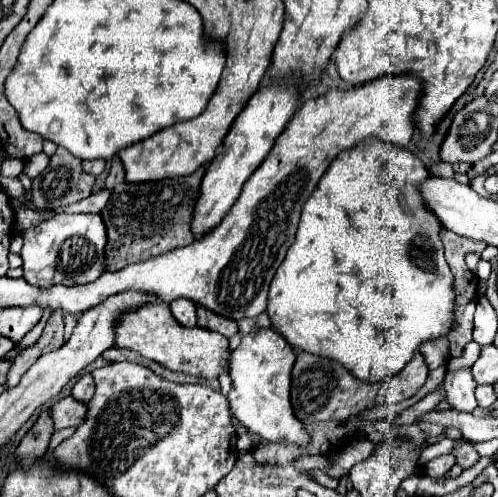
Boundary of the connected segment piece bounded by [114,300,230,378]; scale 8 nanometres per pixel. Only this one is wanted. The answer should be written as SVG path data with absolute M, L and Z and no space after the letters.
M150 300L148 304L142 304L116 320L114 346L136 350L144 358L154 360L168 370L192 374L198 378L218 378L228 370L228 340L224 340L224 336L218 332L204 332L204 328L180 328L180 324L172 320L168 306L160 304L158 300Z

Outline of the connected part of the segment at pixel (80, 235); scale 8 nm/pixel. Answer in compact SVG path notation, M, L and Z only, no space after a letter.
M58 214L50 220L40 222L38 226L32 226L22 232L24 246L22 246L22 268L24 268L24 280L38 288L50 288L54 284L74 286L74 284L88 284L96 280L104 272L104 222L100 220L100 214Z

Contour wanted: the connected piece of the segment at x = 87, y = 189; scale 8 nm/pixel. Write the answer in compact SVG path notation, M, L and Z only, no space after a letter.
M58 148L42 174L32 180L32 202L36 208L60 208L92 194L94 176L82 170L82 160Z

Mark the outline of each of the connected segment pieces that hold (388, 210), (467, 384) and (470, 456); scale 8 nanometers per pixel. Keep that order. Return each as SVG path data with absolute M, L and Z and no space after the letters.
M364 140L364 144L358 144L356 148L342 152L328 168L328 172L322 176L318 188L312 192L312 196L306 200L300 212L300 222L298 230L292 242L292 248L288 248L284 262L278 266L270 290L268 290L268 306L266 312L270 316L272 328L286 338L286 342L300 352L310 352L320 358L334 360L342 364L354 378L360 382L382 382L394 374L398 374L414 356L418 346L422 342L448 336L450 330L454 328L454 276L444 260L444 246L440 242L438 232L442 230L440 224L436 224L434 216L428 216L424 212L424 206L420 204L420 196L416 192L416 186L420 180L426 180L430 174L426 172L422 160L412 156L406 148L396 148L392 144L384 144L382 140Z
M462 368L462 370L448 370L446 378L444 378L444 390L446 390L446 398L452 404L454 410L460 412L472 412L478 404L474 398L474 390L476 390L476 382L474 376L470 372L470 368Z
M462 442L462 446L458 446L456 450L454 450L454 454L456 454L456 460L458 460L458 466L460 468L472 468L478 460L480 460L480 456L478 456L478 452L474 450L474 444L470 444L470 442Z

